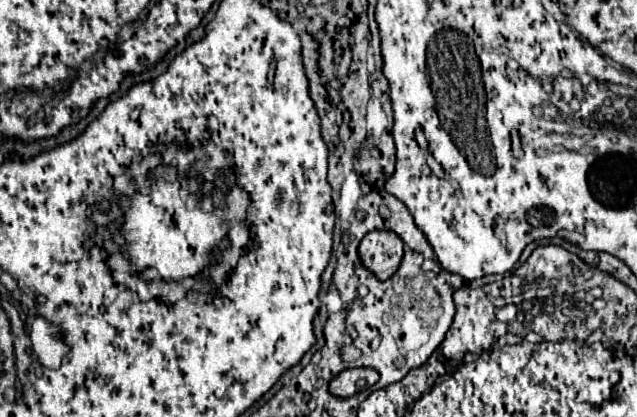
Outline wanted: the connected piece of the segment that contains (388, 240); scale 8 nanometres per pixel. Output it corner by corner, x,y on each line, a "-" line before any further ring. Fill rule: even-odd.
370,231
358,247
360,259
378,279
390,279
400,267
404,243
394,231

